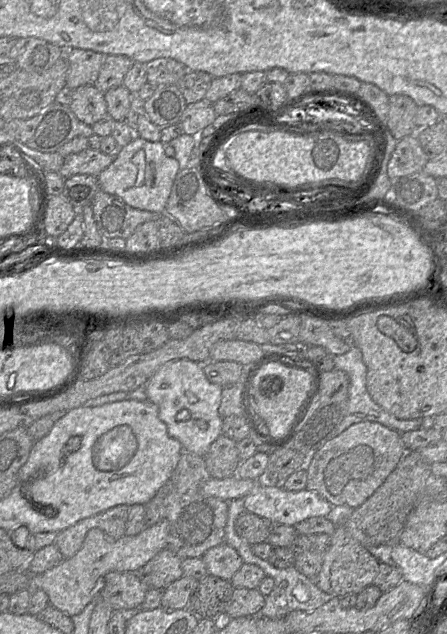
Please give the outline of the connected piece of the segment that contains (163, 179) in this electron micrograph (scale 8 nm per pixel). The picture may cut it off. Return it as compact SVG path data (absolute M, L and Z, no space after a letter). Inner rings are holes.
M139 136L121 147L114 161L97 176L99 189L119 197L129 206L163 214L177 173L179 162L165 154L161 141L151 142Z

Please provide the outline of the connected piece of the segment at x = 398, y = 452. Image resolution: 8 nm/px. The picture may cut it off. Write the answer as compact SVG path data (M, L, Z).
M378 422L355 423L309 456L305 466L307 472L306 489L316 492L332 506L347 505L356 509L384 483L406 452L406 446L401 439L400 432Z

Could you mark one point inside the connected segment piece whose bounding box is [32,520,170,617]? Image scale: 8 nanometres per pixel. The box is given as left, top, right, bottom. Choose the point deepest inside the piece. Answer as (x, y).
(71, 585)

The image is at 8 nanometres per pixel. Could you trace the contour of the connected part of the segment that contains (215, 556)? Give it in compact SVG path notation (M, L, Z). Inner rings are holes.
M227 543L210 548L201 558L209 575L228 581L244 564L238 552Z

